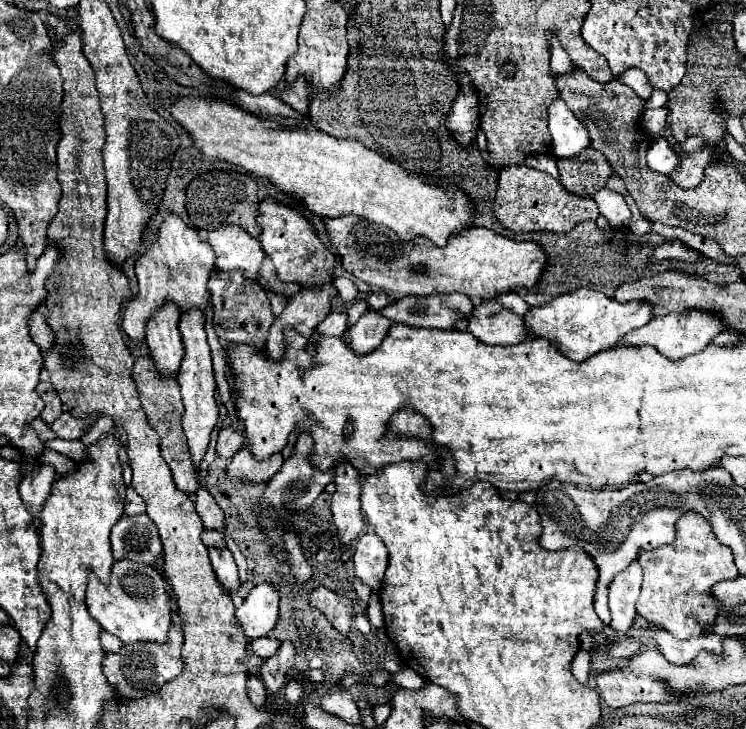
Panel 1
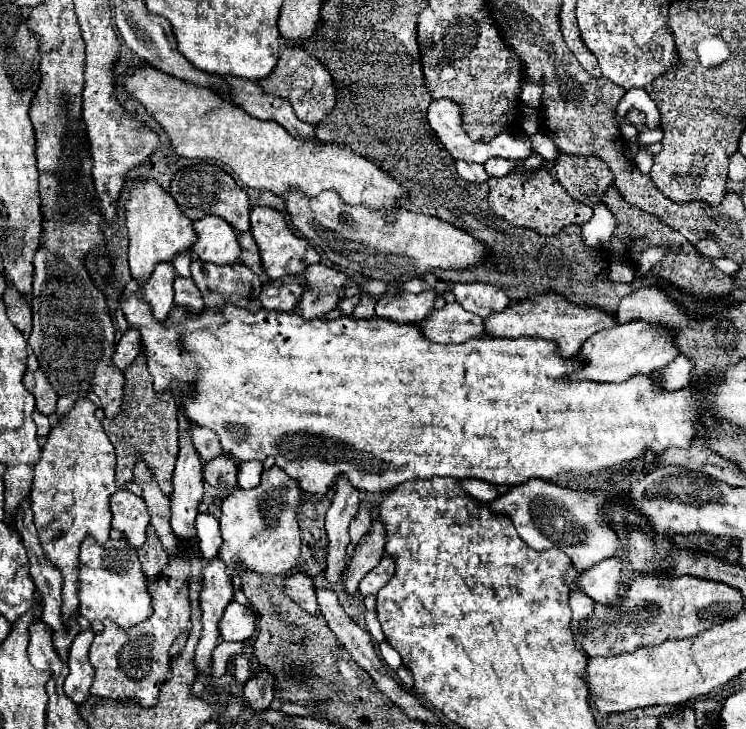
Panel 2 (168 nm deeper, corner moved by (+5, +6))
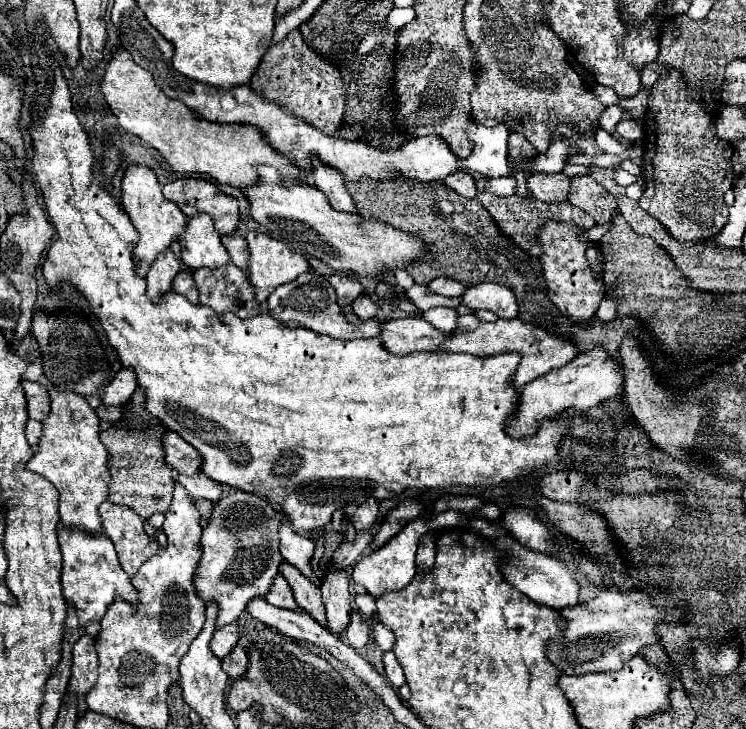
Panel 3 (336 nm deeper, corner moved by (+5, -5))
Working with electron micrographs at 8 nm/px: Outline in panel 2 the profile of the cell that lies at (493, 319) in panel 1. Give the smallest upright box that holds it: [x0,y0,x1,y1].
[417,301,483,343]

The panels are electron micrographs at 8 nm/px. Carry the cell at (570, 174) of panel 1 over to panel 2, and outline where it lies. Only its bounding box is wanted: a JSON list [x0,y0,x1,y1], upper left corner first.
[553,153,613,207]

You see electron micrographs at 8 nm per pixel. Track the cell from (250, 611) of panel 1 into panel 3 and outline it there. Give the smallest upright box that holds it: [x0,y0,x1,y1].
[211,624,241,658]

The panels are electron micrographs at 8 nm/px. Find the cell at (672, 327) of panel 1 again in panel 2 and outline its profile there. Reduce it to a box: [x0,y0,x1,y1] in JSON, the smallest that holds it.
[569,321,679,383]

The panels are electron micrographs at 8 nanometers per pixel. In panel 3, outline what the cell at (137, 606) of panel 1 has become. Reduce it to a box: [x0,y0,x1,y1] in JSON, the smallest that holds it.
[59,528,139,630]

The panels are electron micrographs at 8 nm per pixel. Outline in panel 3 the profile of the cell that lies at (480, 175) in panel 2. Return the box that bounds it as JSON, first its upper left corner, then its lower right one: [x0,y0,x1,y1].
[443,170,477,198]

